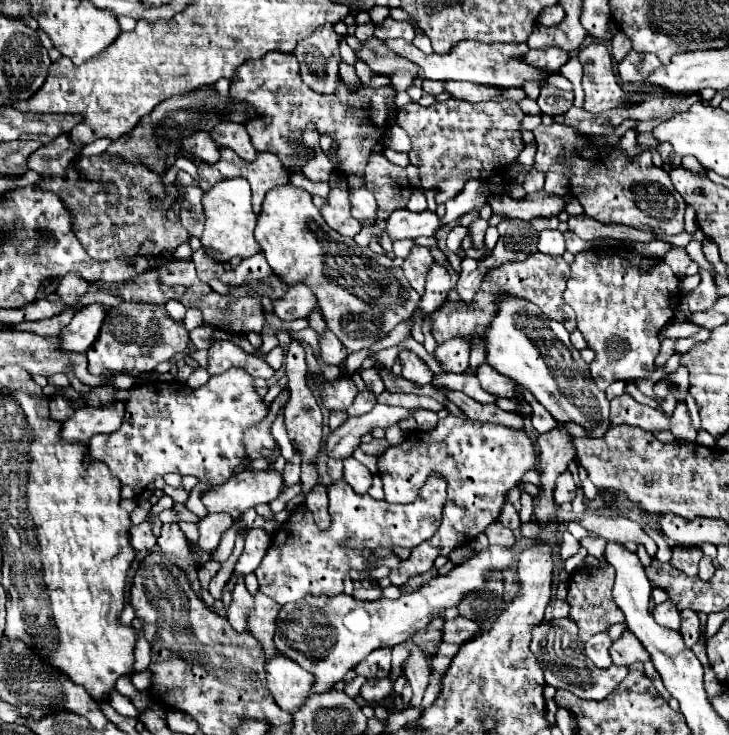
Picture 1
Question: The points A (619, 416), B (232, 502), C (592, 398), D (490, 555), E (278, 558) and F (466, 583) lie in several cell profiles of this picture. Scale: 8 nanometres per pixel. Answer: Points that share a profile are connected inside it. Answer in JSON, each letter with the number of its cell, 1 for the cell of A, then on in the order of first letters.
{"A":1,"B":2,"C":3,"D":4,"E":5,"F":4}

